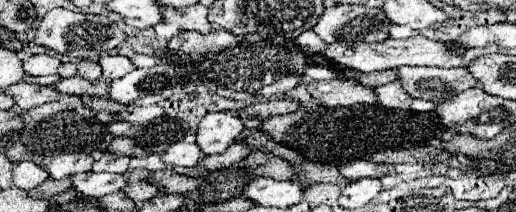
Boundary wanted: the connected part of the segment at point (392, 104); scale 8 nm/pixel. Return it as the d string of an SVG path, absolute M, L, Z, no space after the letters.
M398 81L382 85L382 87L376 87L374 93L376 93L376 101L382 107L388 107L388 109L408 109L410 107L412 97L404 93L404 89L400 87Z

